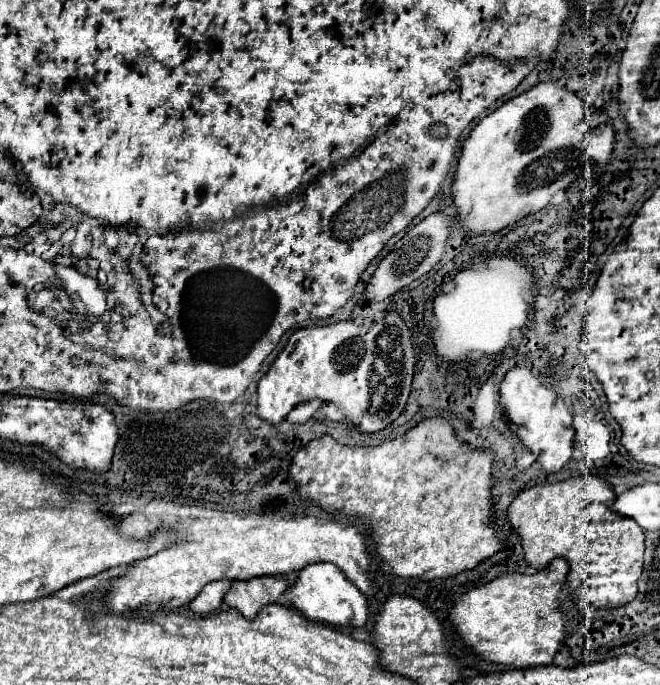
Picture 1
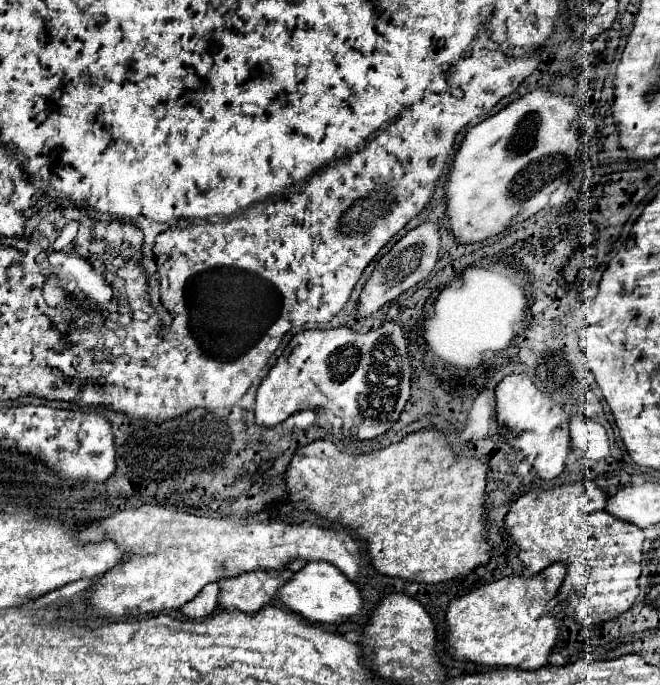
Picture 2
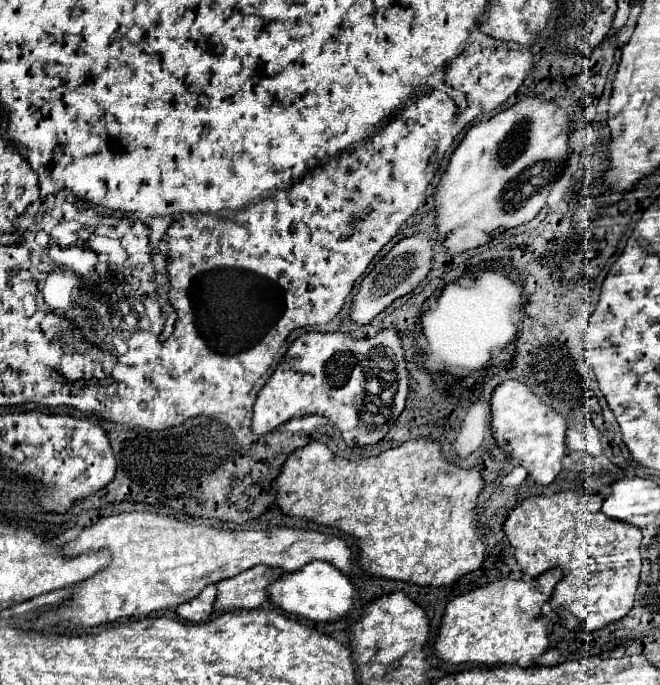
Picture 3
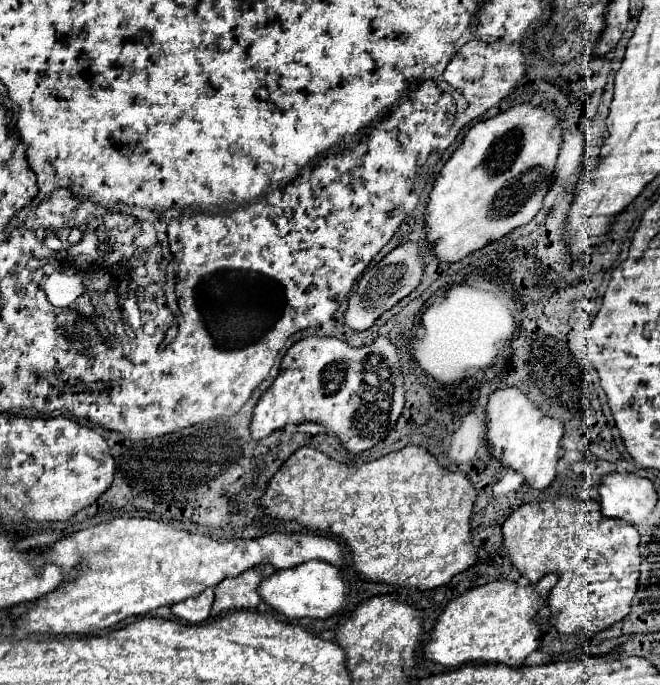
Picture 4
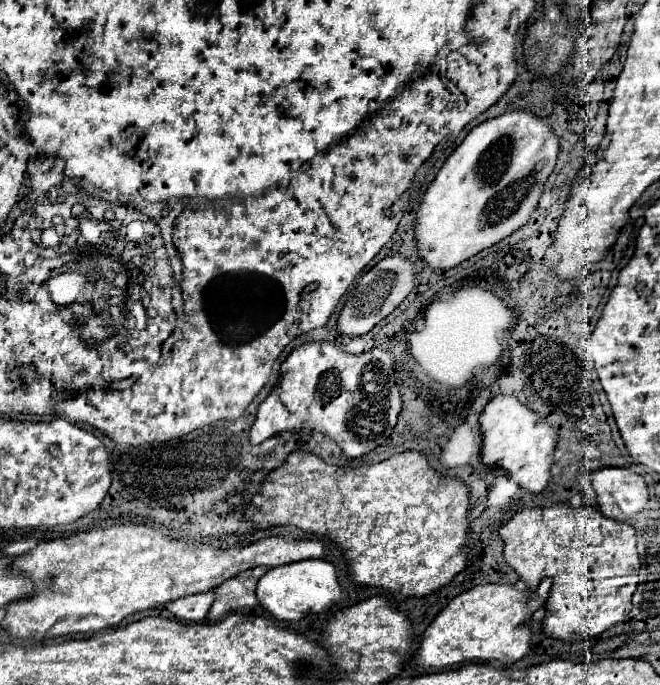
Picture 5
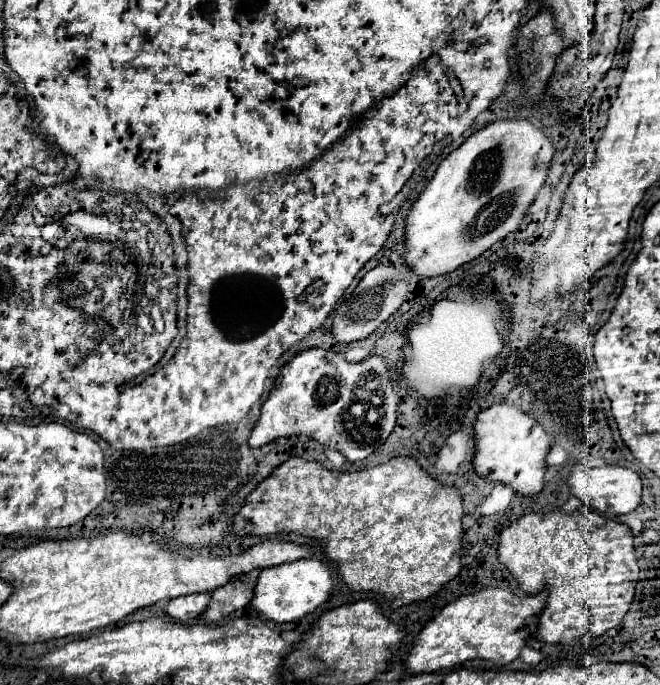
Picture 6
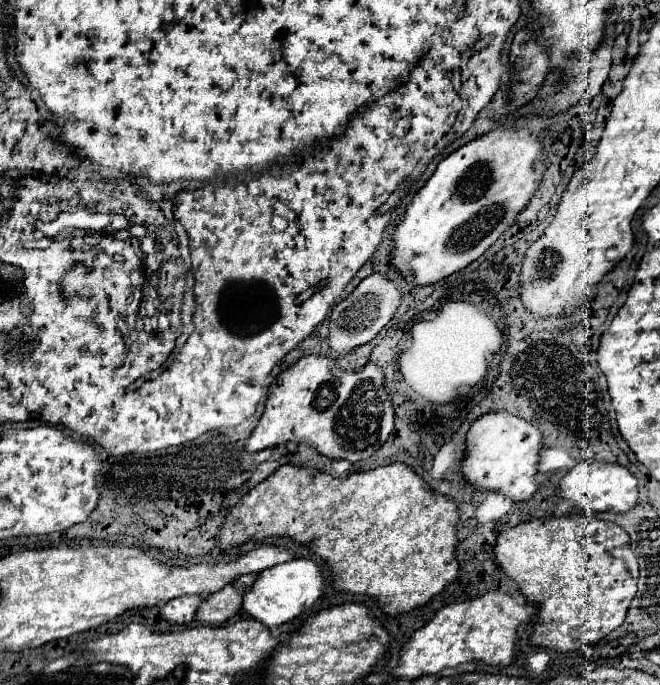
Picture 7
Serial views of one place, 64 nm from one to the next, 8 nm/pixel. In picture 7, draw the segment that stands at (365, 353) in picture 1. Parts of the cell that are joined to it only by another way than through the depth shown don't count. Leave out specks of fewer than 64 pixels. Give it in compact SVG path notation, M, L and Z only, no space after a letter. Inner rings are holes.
M304 356L270 384L266 410L252 436L244 442L244 450L252 454L296 442L314 448L326 458L358 462L370 458L386 442L392 428L394 410L384 374L376 364L366 364L360 372L348 374L340 370L336 360Z

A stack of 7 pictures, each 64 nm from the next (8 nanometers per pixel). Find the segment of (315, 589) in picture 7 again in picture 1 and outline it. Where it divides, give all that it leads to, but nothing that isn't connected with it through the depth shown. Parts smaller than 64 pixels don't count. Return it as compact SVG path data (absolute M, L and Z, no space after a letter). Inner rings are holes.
M328 562L304 566L298 572L298 580L284 592L284 596L308 620L332 626L364 626L368 618L366 596L344 576L344 572L340 572L340 568Z

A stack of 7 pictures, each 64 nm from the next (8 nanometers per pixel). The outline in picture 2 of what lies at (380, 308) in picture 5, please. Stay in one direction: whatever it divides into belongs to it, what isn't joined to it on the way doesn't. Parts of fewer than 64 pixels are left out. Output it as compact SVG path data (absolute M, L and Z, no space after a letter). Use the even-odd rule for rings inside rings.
M420 224L418 228L410 230L402 240L398 240L388 250L388 254L384 254L378 260L376 268L372 270L372 274L366 280L366 284L362 288L362 294L358 298L358 314L364 316L364 318L372 316L384 304L398 298L408 288L416 286L420 280L424 280L434 270L438 254L440 254L440 232L438 232L436 224Z

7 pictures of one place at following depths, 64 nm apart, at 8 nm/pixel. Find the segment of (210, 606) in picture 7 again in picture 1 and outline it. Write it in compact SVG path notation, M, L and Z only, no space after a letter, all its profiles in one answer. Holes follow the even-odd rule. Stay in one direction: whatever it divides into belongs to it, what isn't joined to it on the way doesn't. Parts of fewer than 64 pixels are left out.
M296 574L258 576L250 580L232 580L232 588L224 596L228 608L236 608L246 618L254 618L266 604L274 604L288 586L296 582Z

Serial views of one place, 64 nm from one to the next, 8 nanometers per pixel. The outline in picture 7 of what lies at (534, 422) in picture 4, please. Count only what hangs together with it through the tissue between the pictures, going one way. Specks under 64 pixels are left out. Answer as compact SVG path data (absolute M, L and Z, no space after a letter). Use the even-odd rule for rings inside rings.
M508 412L484 414L472 422L466 434L466 456L462 458L460 476L476 490L500 492L512 502L524 502L538 490L536 462L542 448L542 434L530 422Z

